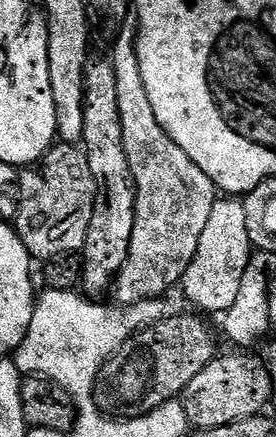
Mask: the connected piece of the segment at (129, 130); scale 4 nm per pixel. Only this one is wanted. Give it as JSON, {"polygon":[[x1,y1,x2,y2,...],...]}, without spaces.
{"polygon":[[134,24,126,25,118,30,115,50,109,54,117,75,117,103,121,110,121,131,125,135,125,155,129,155,129,167,135,180,135,222,129,255,113,286,113,297,123,307,162,298,166,289,174,285,176,288,182,282,217,200,217,190,209,175,205,175,205,171,169,139,165,127,157,123,157,115,153,115,153,106,149,104,149,95,141,80,141,65,135,50,137,29]]}

